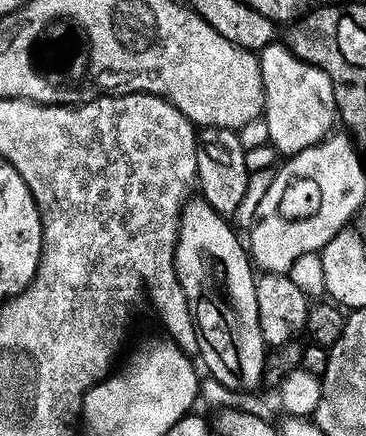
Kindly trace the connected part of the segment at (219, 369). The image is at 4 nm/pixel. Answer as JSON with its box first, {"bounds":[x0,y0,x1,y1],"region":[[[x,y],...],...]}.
{"bounds":[176,197,266,393],"region":[[[192,197],[185,203],[184,211],[180,214],[180,232],[176,238],[176,276],[186,293],[192,320],[196,322],[200,336],[199,358],[204,358],[204,367],[209,371],[207,374],[228,393],[252,391],[261,386],[266,352],[262,329],[258,325],[257,276],[245,244],[240,244],[231,226],[233,224],[202,197]]]}

